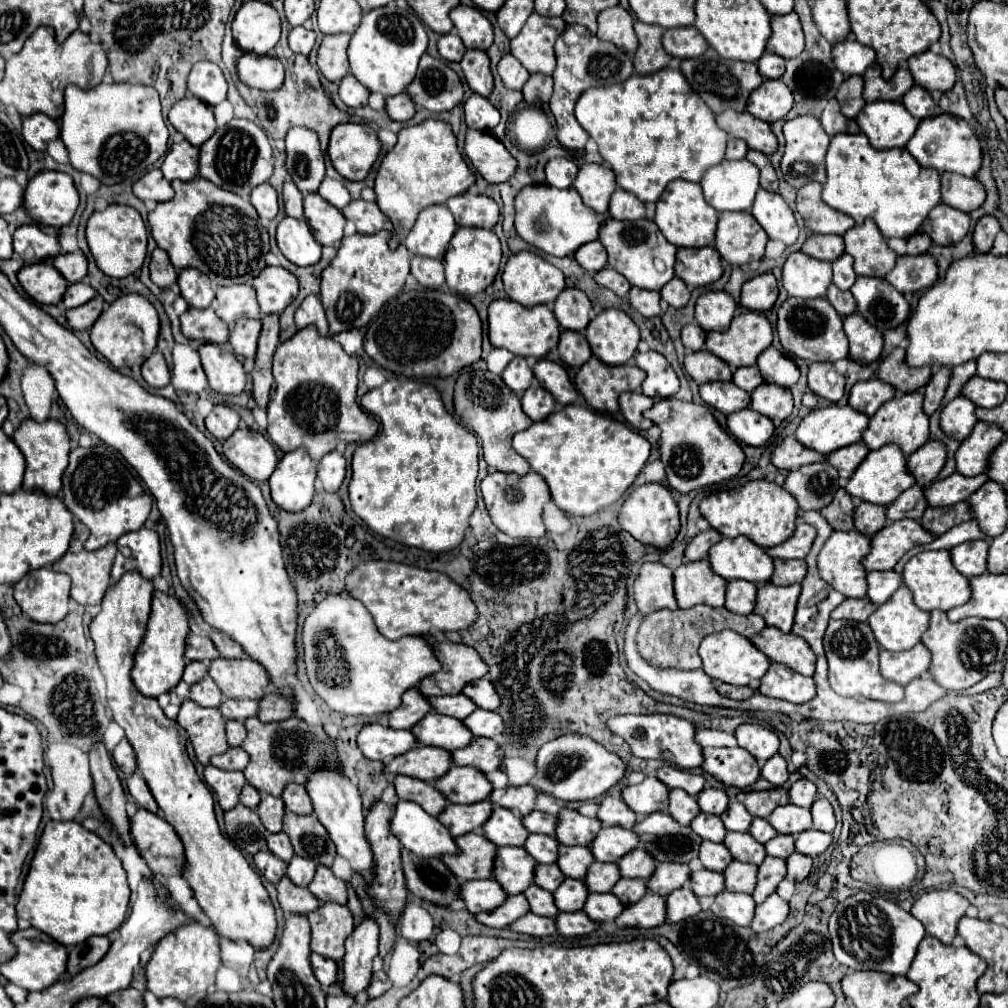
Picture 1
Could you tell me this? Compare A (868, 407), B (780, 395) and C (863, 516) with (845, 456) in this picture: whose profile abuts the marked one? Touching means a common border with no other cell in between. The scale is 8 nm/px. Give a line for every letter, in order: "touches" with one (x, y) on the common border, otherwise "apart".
A: apart
B: apart
C: apart

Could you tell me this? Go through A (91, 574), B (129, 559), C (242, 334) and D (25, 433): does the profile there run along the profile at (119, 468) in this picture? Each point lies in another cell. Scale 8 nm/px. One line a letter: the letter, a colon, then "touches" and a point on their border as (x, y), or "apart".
A: touches (88, 537)
B: touches (129, 531)
C: apart
D: touches (65, 469)

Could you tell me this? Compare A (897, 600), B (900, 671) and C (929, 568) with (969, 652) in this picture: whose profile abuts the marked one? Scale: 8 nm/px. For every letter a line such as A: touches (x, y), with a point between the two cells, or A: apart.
A: touches (927, 628)
B: touches (928, 652)
C: touches (938, 609)

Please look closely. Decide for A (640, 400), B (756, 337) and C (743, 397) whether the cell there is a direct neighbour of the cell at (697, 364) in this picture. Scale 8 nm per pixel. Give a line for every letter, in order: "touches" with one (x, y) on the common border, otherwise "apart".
A: apart
B: touches (719, 357)
C: touches (716, 380)

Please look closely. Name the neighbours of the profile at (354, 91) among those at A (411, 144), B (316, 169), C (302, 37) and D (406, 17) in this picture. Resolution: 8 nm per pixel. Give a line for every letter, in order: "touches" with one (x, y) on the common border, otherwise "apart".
A: apart
B: apart
C: apart
D: touches (359, 82)

